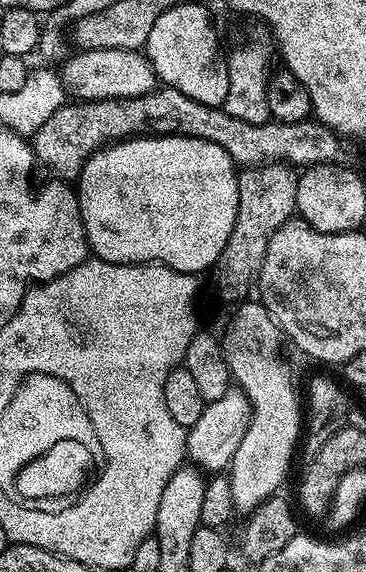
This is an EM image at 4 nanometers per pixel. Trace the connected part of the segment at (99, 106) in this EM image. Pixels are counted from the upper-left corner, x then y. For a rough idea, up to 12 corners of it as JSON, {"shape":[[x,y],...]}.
{"shape":[[175,88],[66,102],[33,134],[74,182],[98,149],[191,136],[238,166],[328,164],[340,143],[314,118],[253,124]]}

